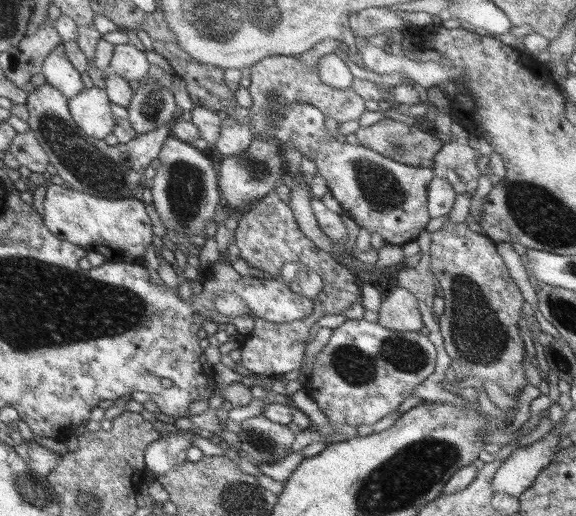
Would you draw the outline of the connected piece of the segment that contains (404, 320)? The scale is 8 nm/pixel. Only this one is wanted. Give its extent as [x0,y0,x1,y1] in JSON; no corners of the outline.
[377,288,423,332]

